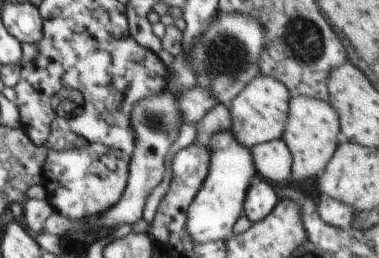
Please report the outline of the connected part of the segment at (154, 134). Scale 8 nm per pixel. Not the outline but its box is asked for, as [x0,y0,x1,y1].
[43,86,183,238]

